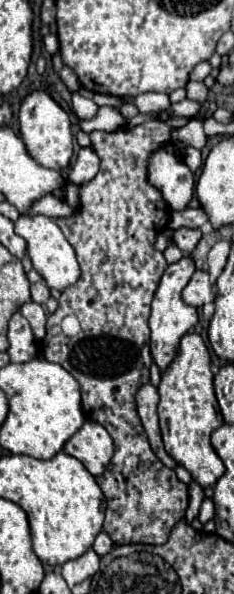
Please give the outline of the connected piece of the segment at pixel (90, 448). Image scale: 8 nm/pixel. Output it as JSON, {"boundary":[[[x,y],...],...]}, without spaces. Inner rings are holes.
{"boundary":[[[85,421],[85,425],[65,443],[63,451],[79,459],[91,475],[101,475],[113,457],[113,439],[103,425]]]}

